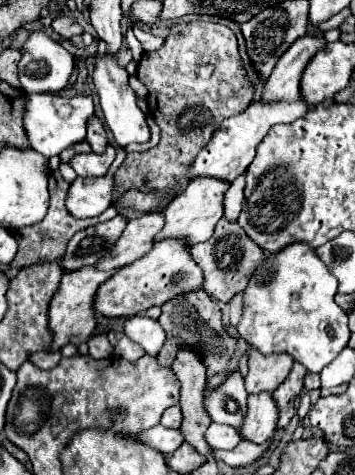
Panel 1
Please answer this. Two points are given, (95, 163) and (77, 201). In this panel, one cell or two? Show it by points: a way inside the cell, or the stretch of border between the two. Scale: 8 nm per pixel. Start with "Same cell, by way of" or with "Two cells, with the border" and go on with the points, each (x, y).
Two cells, with the border (77, 177), (91, 178), (105, 176), (108, 173), (111, 164), (114, 162), (116, 158), (115, 150)

